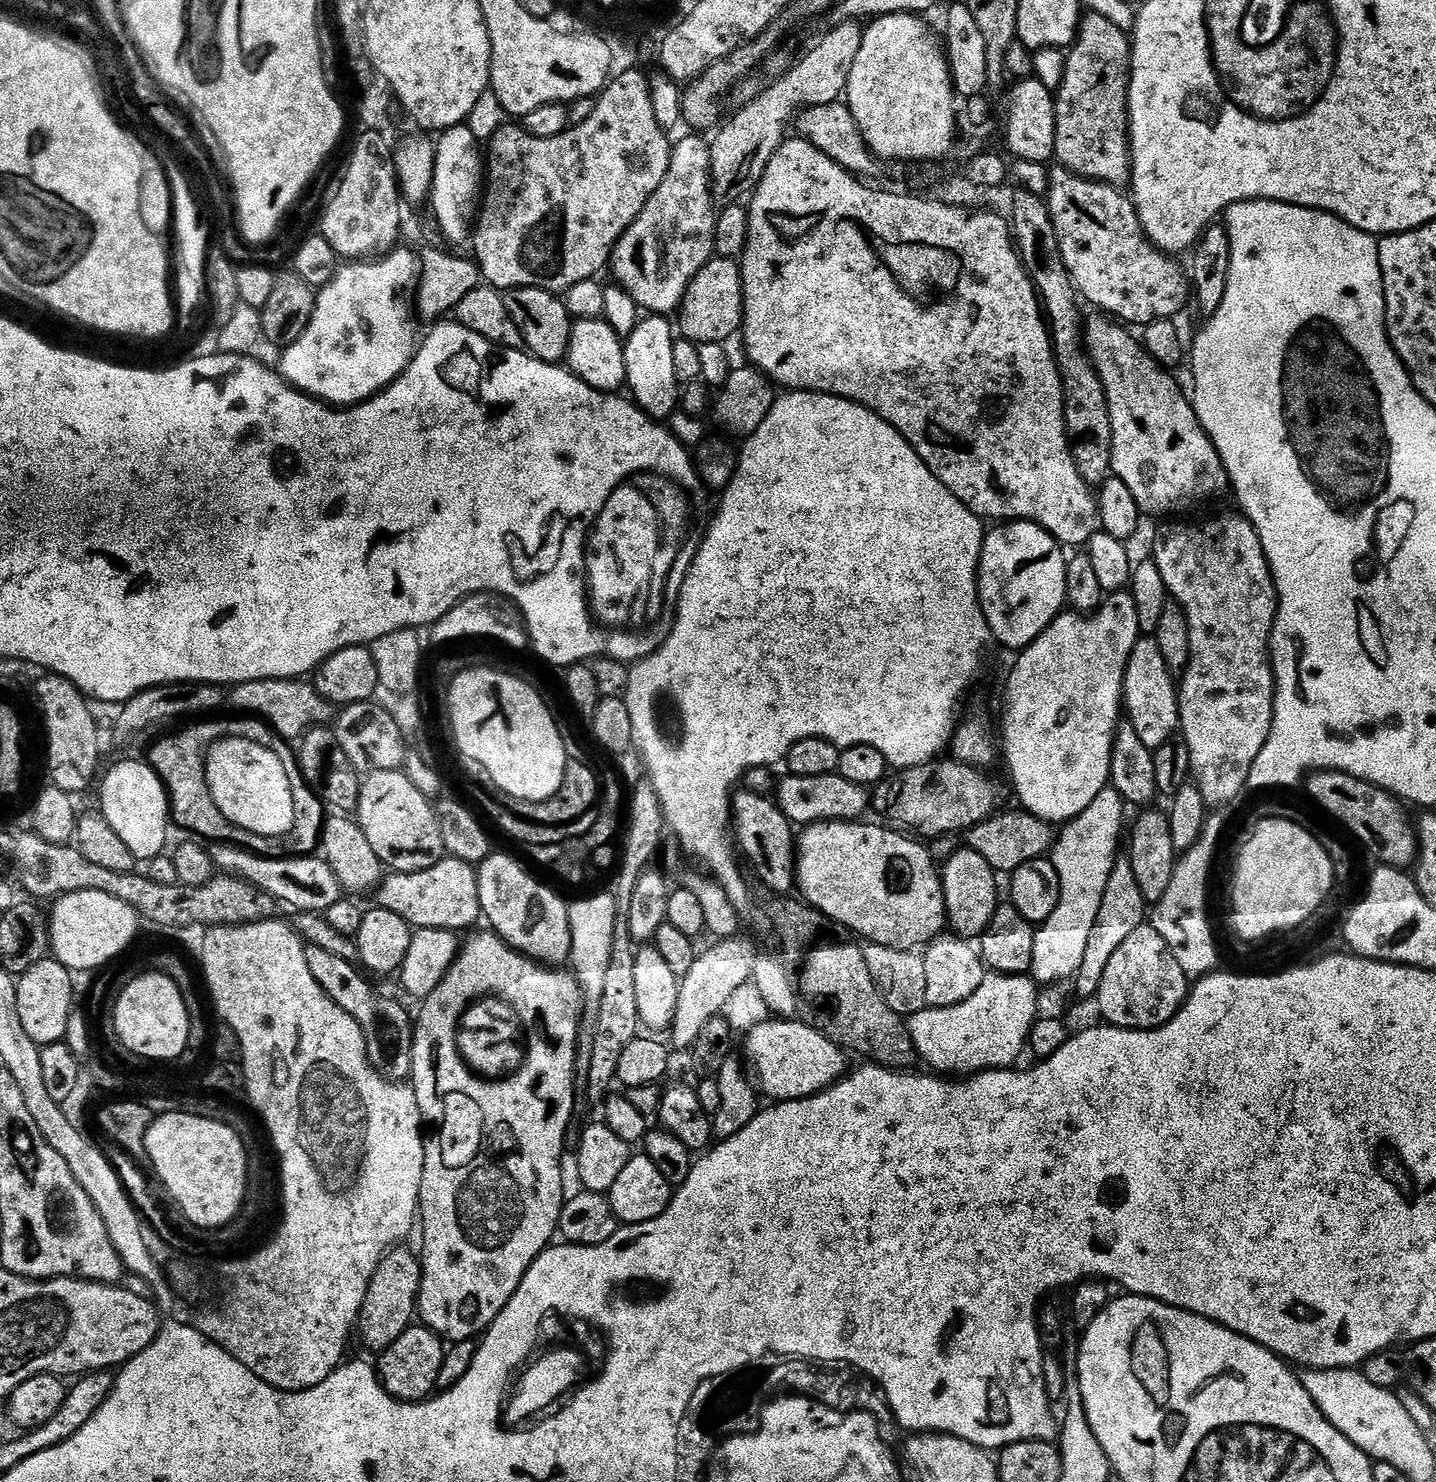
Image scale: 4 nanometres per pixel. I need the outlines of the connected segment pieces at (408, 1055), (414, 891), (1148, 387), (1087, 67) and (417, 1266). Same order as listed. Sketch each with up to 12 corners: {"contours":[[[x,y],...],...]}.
{"contours":[[[305,947],[314,982],[358,1022],[372,1067],[412,1075],[414,1020],[353,961]],[[445,858],[385,875],[375,903],[456,932],[481,919],[477,869]],[[1127,327],[1082,339],[1145,517],[1227,493],[1189,397]],[[1081,19],[1056,102],[1059,167],[1124,186],[1130,36]],[[408,1246],[385,1256],[360,1311],[373,1354],[413,1327],[422,1264]]]}

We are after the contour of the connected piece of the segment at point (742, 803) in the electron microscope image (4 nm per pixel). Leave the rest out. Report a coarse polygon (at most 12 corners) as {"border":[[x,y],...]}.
{"border":[[767,795],[731,799],[739,851],[763,884],[795,885],[796,834]]}

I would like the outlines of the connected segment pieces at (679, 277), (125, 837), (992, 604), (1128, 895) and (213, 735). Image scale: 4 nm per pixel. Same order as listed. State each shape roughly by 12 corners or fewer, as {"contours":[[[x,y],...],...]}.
{"contours":[[[673,145],[612,250],[648,314],[675,313],[713,259],[711,145]],[[140,760],[99,781],[114,834],[137,861],[165,851],[170,792]],[[1037,524],[984,537],[980,605],[1023,650],[1065,607],[1065,549]],[[1119,855],[1073,986],[1093,999],[1119,946],[1148,905]],[[259,718],[200,722],[196,742],[226,736],[266,746],[288,768],[300,855],[317,851],[326,805],[312,793],[293,745]]]}

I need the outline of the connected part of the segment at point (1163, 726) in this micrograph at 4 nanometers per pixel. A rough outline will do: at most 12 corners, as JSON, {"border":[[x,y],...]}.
{"border":[[1155,639],[1128,660],[1122,697],[1147,748],[1177,735],[1178,688]]}

